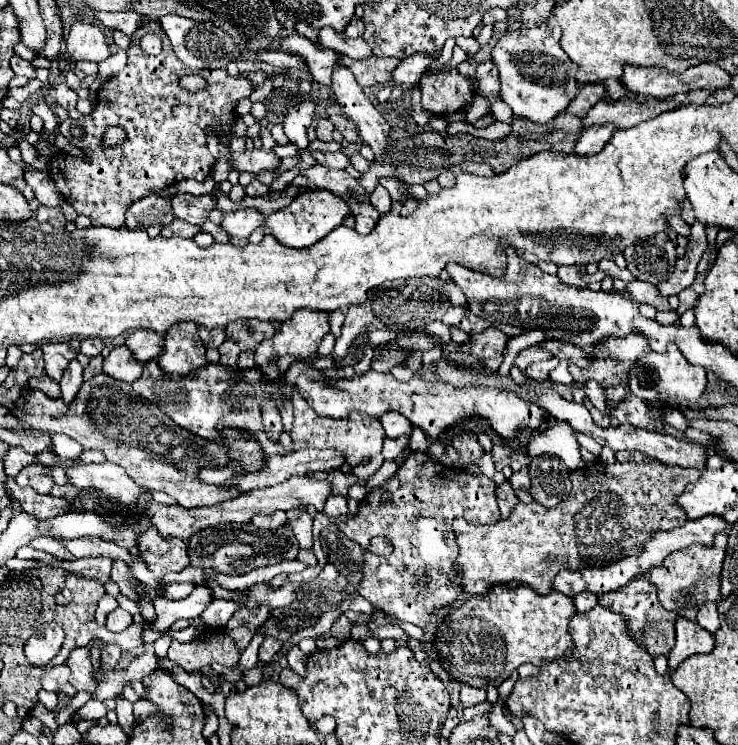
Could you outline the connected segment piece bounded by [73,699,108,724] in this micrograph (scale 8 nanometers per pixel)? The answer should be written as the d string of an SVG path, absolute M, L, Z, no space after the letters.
M91 699L75 713L73 722L77 724L82 720L97 720L106 716L107 712L108 709L102 701Z

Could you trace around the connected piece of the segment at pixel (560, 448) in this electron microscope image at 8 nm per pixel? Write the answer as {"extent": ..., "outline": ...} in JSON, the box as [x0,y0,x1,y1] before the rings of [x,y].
{"extent":[529,421,585,471],"outline":[[[555,421],[545,431],[533,433],[529,439],[529,455],[535,457],[543,454],[559,457],[569,471],[585,467],[575,433],[569,425],[565,425],[565,421]]]}

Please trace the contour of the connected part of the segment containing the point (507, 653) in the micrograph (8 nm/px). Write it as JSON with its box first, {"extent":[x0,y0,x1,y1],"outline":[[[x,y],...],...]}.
{"extent":[425,585,577,687],"outline":[[[493,585],[485,597],[469,597],[435,613],[425,627],[425,649],[429,661],[441,663],[443,669],[473,687],[501,685],[519,665],[551,661],[573,653],[569,637],[569,617],[577,613],[571,597],[563,593],[537,595],[527,585],[509,589]]]}

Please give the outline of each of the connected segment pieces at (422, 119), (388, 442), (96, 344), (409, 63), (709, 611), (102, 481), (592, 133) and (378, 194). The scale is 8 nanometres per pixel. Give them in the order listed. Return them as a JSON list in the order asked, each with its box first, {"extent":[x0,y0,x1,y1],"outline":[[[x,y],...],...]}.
[{"extent":[410,90,434,127],"outline":[[[416,90],[415,94],[412,94],[411,106],[412,106],[412,110],[410,112],[410,116],[415,120],[415,122],[420,127],[427,127],[429,121],[434,117],[434,115],[432,113],[426,111],[421,106],[421,92],[420,92],[420,90]]]},{"extent":[381,435,409,461],"outline":[[[407,435],[405,437],[397,437],[397,439],[385,439],[383,441],[383,451],[381,451],[383,459],[395,461],[403,453],[403,447],[407,445],[407,441],[409,441]]]},{"extent":[81,337,103,357],"outline":[[[91,337],[91,339],[81,341],[81,353],[87,355],[87,357],[95,357],[95,355],[99,355],[101,349],[103,349],[103,341],[97,339],[97,337]]]},{"extent":[391,55,431,87],"outline":[[[413,55],[409,59],[401,59],[401,63],[391,71],[391,79],[399,85],[419,87],[419,77],[427,71],[427,67],[431,65],[431,57],[429,55]]]},{"extent":[697,603,719,633],"outline":[[[705,603],[701,605],[699,609],[699,615],[697,615],[697,623],[707,629],[709,633],[715,633],[719,629],[719,613],[717,613],[717,605],[715,603]]]},{"extent":[59,459,145,505],"outline":[[[61,459],[59,467],[65,469],[69,483],[75,485],[77,489],[95,487],[123,505],[133,505],[137,497],[145,491],[137,487],[125,475],[125,471],[111,461],[95,465],[95,463],[83,463],[83,461],[73,461],[73,459]]]},{"extent":[575,125,613,155],"outline":[[[591,125],[583,129],[575,143],[575,155],[595,155],[613,135],[613,125]]]},{"extent":[369,185,393,213],"outline":[[[383,185],[375,187],[375,191],[369,195],[369,201],[379,213],[389,213],[391,211],[393,201],[391,201],[391,197],[389,197],[389,193],[387,193],[387,189]]]}]

